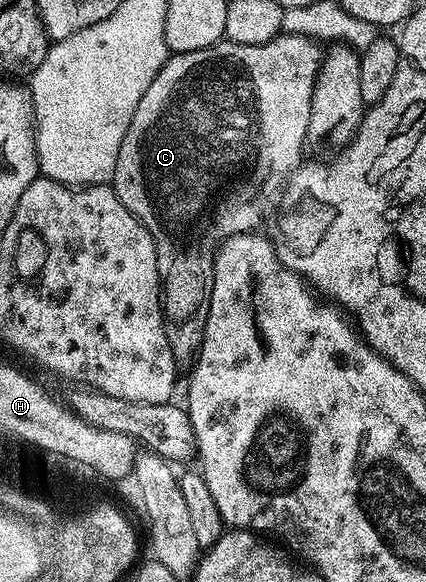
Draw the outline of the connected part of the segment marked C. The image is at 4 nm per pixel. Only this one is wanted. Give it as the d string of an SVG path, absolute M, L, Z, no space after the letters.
M283 32L271 38L266 44L238 44L221 40L210 48L202 48L198 52L182 52L172 54L164 62L164 67L150 80L150 88L138 100L138 108L134 108L134 116L130 116L130 128L126 128L126 136L122 136L122 148L118 148L118 164L114 164L111 187L116 191L118 200L126 204L126 208L150 232L156 249L158 260L158 276L162 291L162 309L166 336L177 360L191 359L199 350L206 332L206 316L210 316L210 296L214 288L214 268L216 258L224 243L239 234L251 234L261 229L264 217L271 212L288 177L296 170L300 156L306 151L308 129L310 128L310 112L314 96L316 78L320 75L321 65L326 54L321 43L314 38L302 34L285 34Z

